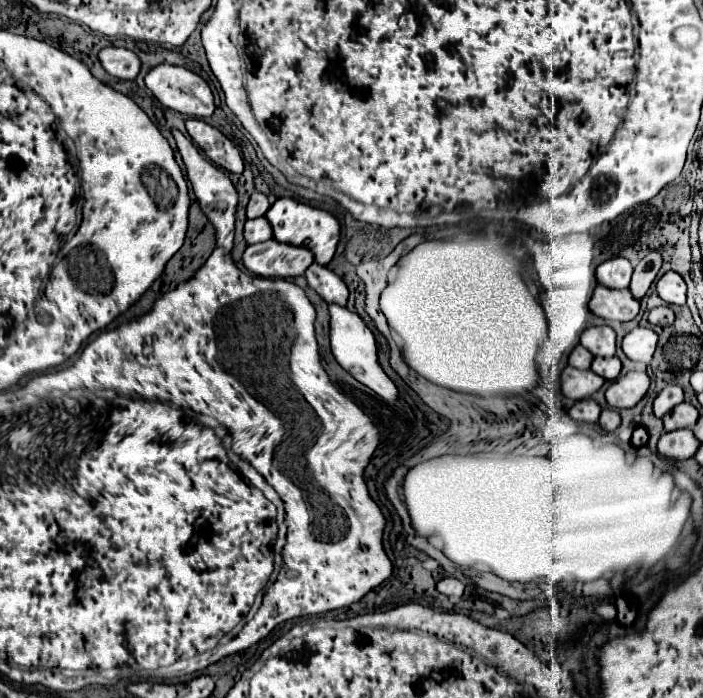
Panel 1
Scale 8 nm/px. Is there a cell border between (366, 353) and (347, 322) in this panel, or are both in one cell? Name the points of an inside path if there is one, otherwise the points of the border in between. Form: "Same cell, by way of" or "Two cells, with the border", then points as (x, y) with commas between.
Same cell, by way of (357, 336)

